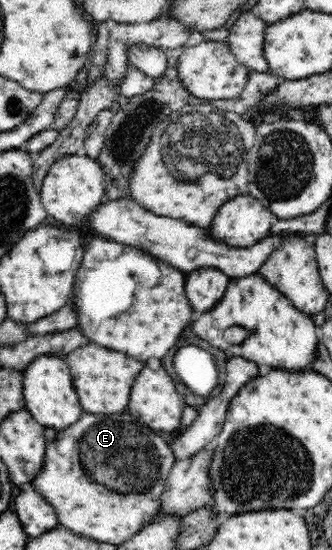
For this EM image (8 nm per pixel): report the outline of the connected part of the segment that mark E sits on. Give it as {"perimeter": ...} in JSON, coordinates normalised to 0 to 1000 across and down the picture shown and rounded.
{"perimeter":[[[253,749],[220,775],[196,780],[196,789],[202,785],[250,785],[238,818],[256,862],[280,869],[292,880],[316,880],[364,898],[401,898],[383,895],[383,884],[395,880],[413,880],[413,895],[425,898],[449,895],[473,873],[503,873],[527,844],[509,804],[473,793],[455,778],[401,755],[389,756],[389,749],[295,755]]]}

